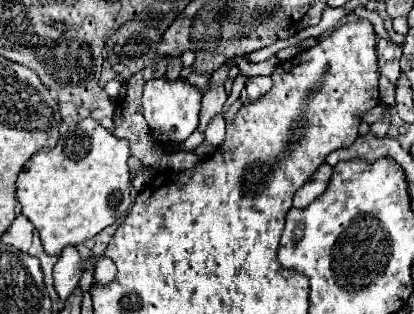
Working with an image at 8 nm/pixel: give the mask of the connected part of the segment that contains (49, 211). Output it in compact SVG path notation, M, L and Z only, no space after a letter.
M84 118L68 128L54 148L44 148L26 162L16 180L16 198L22 206L22 214L36 226L46 254L60 256L66 246L78 246L116 222L116 210L130 202L128 156L128 140L112 136L94 118Z

